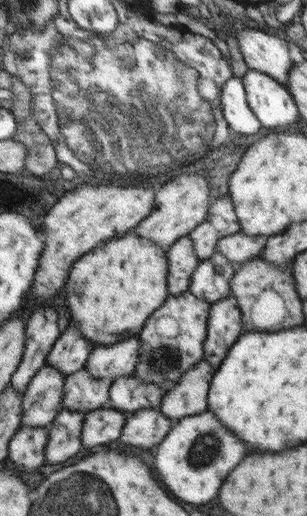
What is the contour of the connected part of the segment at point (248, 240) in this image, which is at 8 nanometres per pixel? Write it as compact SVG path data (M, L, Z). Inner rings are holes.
M237 232L219 239L216 251L222 253L233 266L240 267L264 251L268 235L245 235Z

